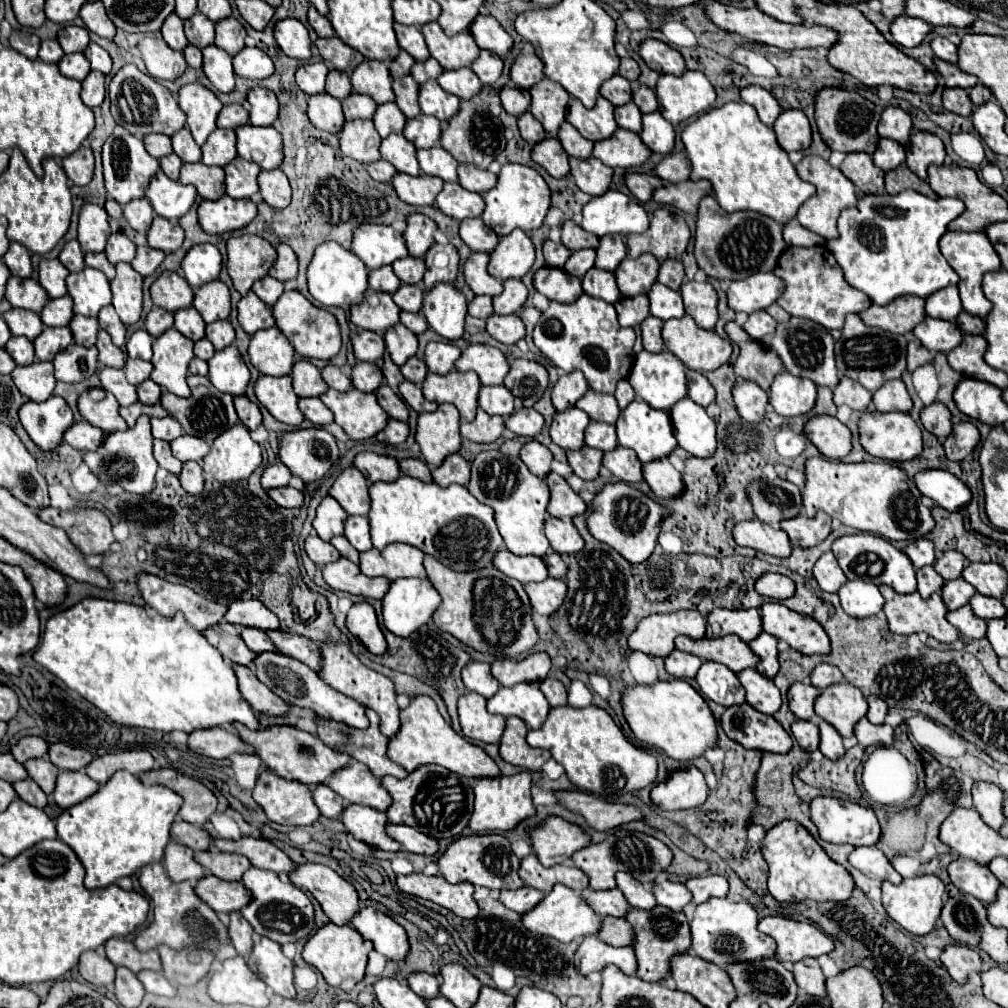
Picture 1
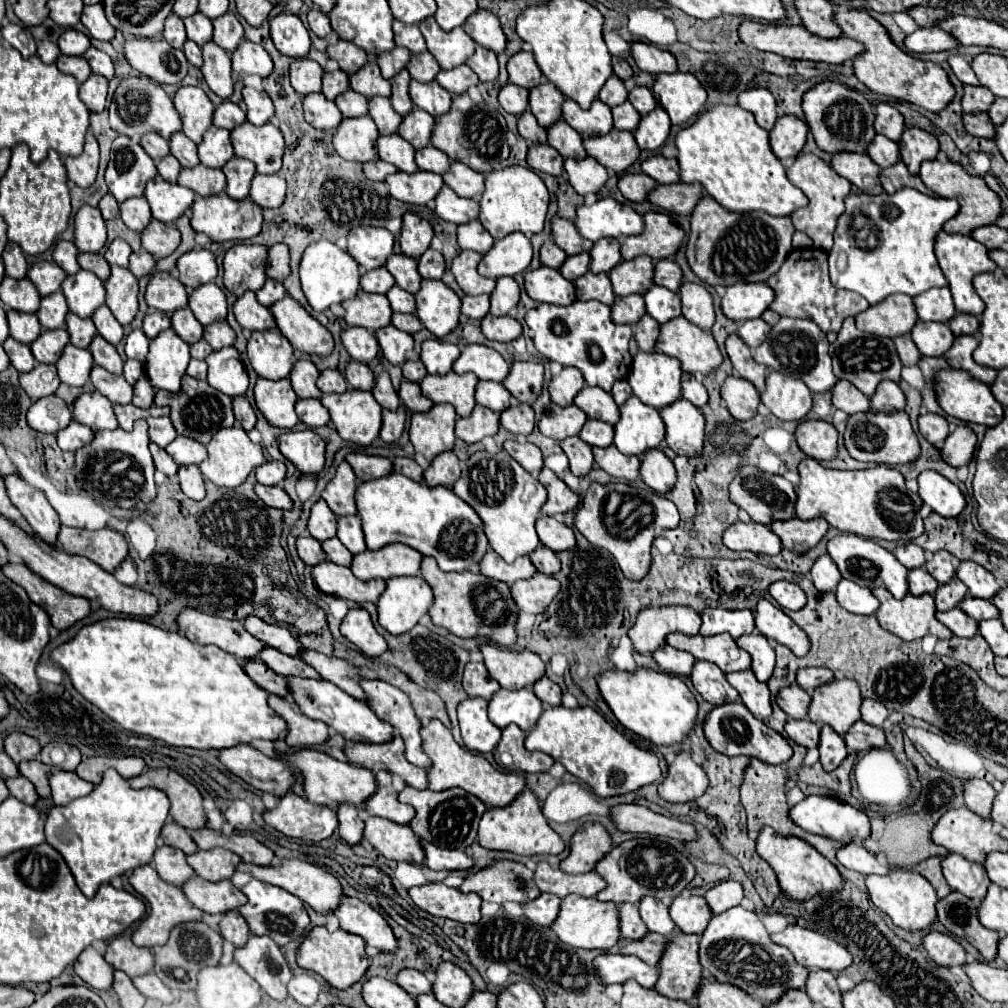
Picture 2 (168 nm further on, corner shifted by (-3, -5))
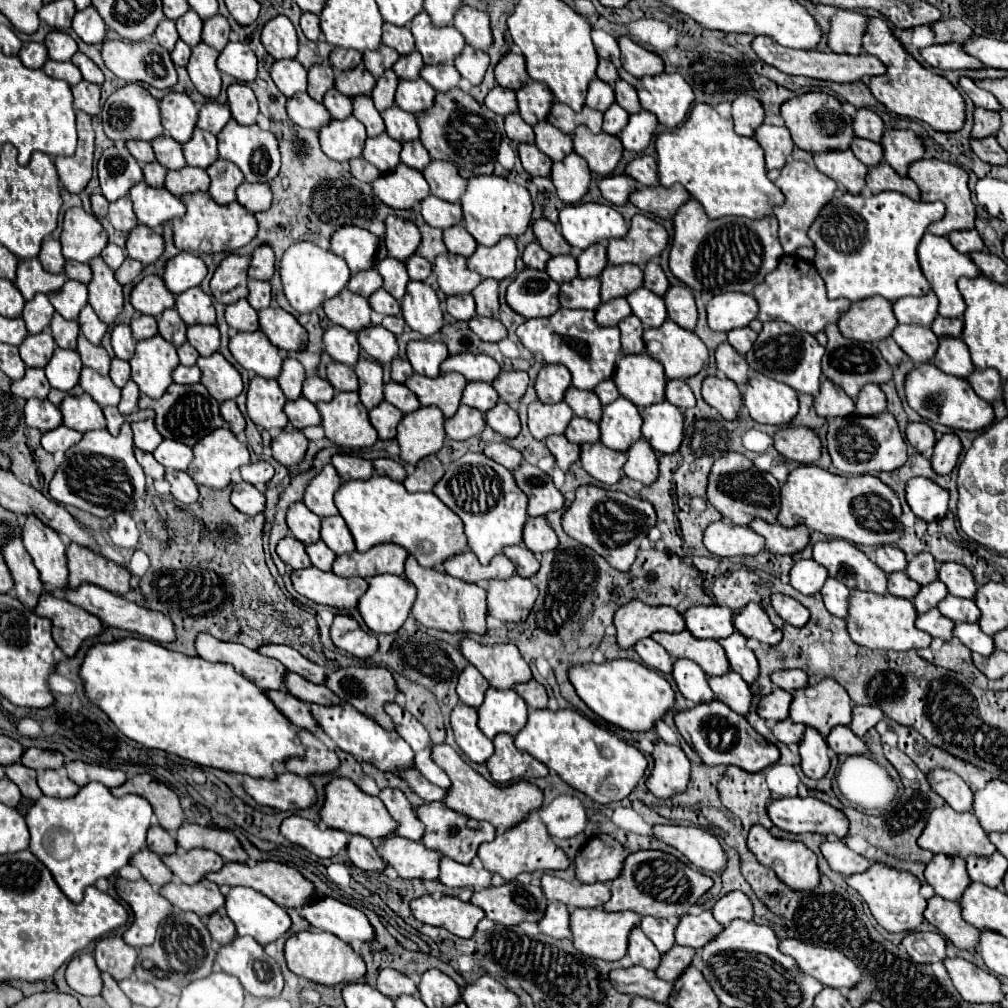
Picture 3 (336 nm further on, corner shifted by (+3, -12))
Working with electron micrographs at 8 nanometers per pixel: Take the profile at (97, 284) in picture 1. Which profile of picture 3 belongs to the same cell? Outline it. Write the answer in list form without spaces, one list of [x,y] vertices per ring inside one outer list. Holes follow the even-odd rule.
[[[67,280],[61,290],[49,294],[53,308],[67,320],[77,320],[81,308],[87,304],[87,286],[77,280]]]

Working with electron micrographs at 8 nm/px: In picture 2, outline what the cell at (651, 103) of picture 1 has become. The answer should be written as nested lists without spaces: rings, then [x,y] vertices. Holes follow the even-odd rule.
[[[635,87],[631,93],[629,93],[629,101],[631,105],[639,111],[639,115],[647,115],[649,111],[653,111],[657,107],[655,103],[655,97],[651,95],[651,91],[647,87]]]

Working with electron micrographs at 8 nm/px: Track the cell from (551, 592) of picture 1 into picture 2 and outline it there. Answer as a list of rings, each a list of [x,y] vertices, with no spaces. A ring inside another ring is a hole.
[[[543,573],[511,585],[511,595],[519,611],[533,613],[533,615],[543,613],[545,607],[551,603],[551,599],[555,599],[557,591],[559,591],[559,581]]]

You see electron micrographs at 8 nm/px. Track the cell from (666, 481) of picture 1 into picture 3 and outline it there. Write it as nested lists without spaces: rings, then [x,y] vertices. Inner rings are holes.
[[[639,438],[637,442],[633,442],[633,446],[629,446],[623,472],[627,478],[639,480],[645,486],[649,486],[657,478],[657,474],[659,474],[657,456],[655,456],[653,448],[649,446],[649,442],[645,442],[645,438]]]

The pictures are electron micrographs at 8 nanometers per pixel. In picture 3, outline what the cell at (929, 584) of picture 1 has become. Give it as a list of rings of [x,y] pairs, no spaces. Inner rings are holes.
[[[893,572],[893,574],[889,574],[889,594],[893,594],[893,596],[911,600],[917,594],[919,588],[921,586],[915,580],[911,580],[905,572]]]

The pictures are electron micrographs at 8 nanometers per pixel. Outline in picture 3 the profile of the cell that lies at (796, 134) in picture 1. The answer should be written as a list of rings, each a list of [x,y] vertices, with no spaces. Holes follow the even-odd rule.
[[[763,124],[753,138],[759,142],[759,146],[765,152],[765,168],[781,170],[793,150],[793,140],[789,130],[785,126]]]

